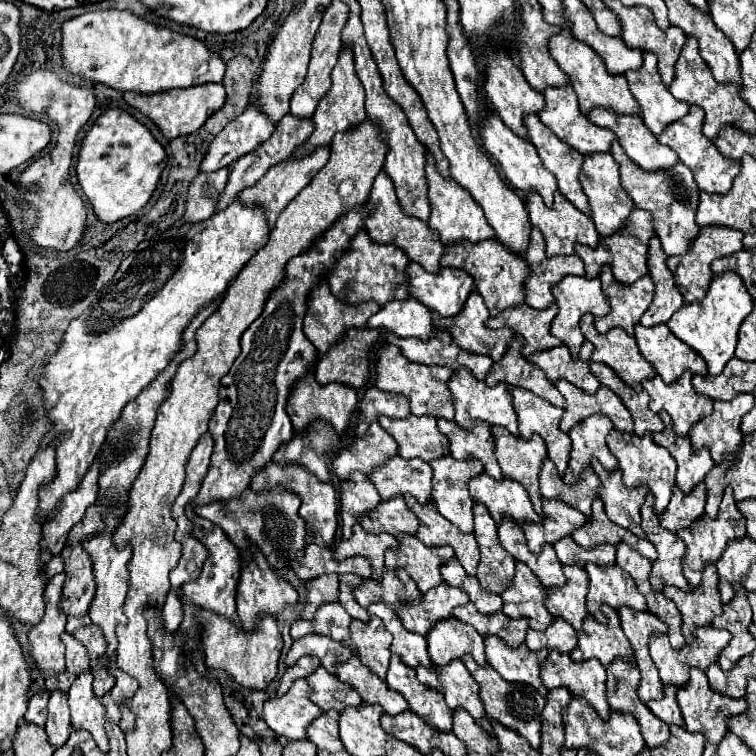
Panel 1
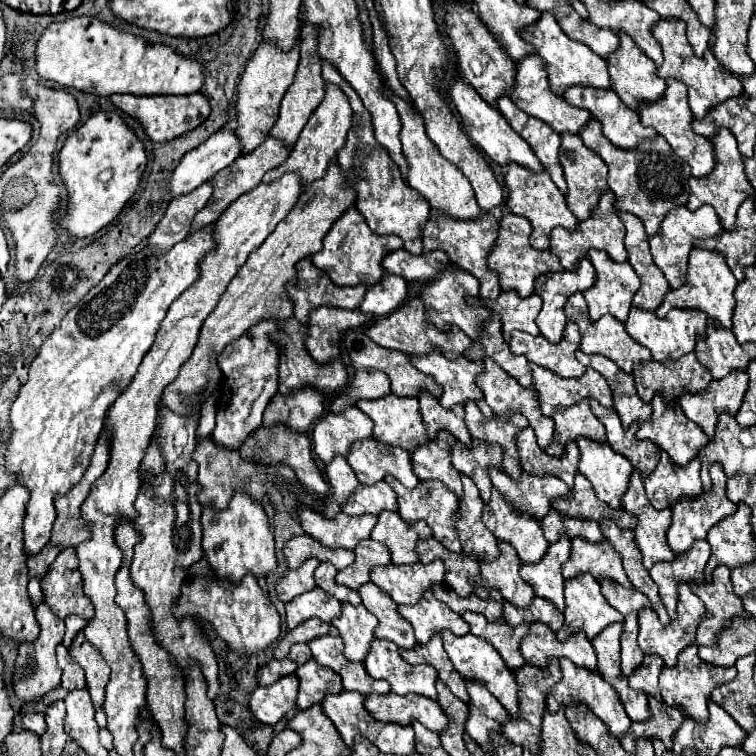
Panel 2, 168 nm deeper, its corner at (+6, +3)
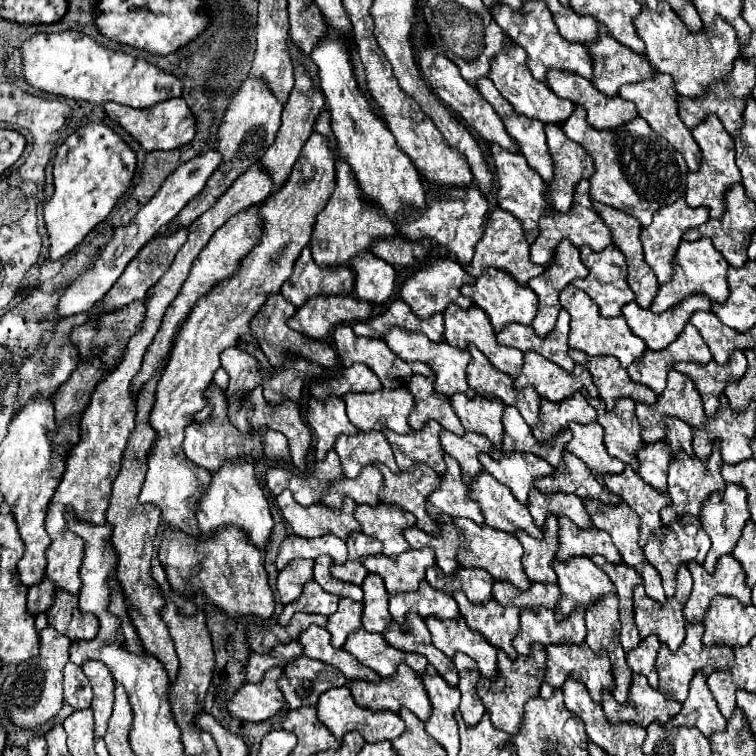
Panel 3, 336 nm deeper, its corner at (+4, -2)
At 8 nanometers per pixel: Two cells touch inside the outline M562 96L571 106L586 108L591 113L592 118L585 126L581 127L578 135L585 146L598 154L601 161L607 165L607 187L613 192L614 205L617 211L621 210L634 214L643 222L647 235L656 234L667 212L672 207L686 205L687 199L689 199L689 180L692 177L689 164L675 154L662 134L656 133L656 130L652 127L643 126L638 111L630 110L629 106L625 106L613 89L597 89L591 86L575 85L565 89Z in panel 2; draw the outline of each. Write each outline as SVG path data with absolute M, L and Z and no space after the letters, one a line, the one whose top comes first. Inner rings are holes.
M575 85L565 89L562 96L571 106L586 108L591 113L591 117L601 123L602 134L618 148L636 148L639 142L645 138L655 136L656 130L649 126L643 126L638 111L630 110L629 106L625 106L613 89L597 89L591 86Z
M592 117L581 127L578 135L585 146L607 165L607 187L613 192L617 211L629 212L640 218L647 235L656 234L672 207L686 205L690 195L691 168L675 154L662 134L655 133L654 137L645 138L636 148L618 148L602 134L601 123Z

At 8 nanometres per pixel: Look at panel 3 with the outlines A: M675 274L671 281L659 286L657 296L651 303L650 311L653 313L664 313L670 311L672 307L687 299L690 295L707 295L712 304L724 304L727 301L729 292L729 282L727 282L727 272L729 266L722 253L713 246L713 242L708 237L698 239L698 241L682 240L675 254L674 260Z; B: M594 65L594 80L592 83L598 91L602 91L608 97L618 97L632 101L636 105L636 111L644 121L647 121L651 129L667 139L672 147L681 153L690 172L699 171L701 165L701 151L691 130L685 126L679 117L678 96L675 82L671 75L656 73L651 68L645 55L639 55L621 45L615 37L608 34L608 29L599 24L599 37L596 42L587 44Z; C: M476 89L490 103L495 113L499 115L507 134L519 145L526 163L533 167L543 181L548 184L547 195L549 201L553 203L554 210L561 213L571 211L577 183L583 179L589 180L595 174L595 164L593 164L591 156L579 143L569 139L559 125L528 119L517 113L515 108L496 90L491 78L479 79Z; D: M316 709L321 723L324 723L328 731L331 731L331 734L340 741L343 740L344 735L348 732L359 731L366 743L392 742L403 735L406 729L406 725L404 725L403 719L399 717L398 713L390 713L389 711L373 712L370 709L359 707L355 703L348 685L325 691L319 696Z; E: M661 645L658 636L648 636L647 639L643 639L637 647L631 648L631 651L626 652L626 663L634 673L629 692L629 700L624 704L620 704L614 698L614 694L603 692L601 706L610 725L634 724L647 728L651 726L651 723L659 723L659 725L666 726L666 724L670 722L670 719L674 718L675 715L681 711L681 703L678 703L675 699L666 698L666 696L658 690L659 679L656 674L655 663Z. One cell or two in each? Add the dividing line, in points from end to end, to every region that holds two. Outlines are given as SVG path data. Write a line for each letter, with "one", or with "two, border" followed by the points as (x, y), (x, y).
A: one
B: two, border (656, 74), (647, 80), (623, 85), (618, 90), (619, 95)
C: two, border (545, 123), (546, 145), (554, 163), (553, 177), (547, 183)
D: one
E: two, border (634, 674), (636, 672), (641, 674), (650, 686), (657, 688)

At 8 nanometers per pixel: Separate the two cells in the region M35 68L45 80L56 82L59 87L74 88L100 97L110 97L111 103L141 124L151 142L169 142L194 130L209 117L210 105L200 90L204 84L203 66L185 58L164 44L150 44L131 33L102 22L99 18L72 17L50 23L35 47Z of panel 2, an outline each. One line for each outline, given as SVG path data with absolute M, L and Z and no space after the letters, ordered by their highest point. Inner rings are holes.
M72 17L50 23L36 42L35 68L41 78L56 82L60 88L74 88L100 97L110 97L112 94L189 95L200 92L204 84L203 66L200 62L180 56L164 44L150 44L144 38L122 32L117 27L92 17Z
M112 94L111 103L141 124L151 142L169 142L194 130L209 117L210 105L204 94L134 96L133 94Z

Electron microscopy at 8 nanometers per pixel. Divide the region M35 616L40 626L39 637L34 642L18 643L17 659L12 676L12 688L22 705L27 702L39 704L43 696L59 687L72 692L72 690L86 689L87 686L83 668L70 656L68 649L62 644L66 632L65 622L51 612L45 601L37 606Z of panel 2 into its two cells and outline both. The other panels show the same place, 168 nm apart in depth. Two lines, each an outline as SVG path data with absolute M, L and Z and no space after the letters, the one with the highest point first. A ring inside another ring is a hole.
M42 601L35 609L37 623L40 626L39 637L34 642L18 643L18 653L13 670L13 690L22 705L27 702L40 703L43 696L53 689L58 689L62 682L62 670L56 660L56 648L64 640L66 626L61 618L55 616L49 605Z
M64 644L56 648L56 660L62 670L62 682L60 687L72 692L72 690L86 689L87 683L83 668L70 656Z

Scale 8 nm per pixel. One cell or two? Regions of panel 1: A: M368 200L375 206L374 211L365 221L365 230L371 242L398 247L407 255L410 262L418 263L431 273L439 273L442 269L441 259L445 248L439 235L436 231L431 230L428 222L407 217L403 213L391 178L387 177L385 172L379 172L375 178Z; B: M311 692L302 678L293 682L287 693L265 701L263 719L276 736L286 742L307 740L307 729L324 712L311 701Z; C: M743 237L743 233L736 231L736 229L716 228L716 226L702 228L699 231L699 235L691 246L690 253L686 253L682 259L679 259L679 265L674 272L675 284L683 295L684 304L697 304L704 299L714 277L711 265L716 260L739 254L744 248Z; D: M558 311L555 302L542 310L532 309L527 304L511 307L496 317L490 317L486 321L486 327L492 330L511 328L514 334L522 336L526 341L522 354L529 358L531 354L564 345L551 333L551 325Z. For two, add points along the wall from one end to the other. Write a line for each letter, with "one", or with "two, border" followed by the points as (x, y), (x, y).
A: one
B: one
C: one
D: one

